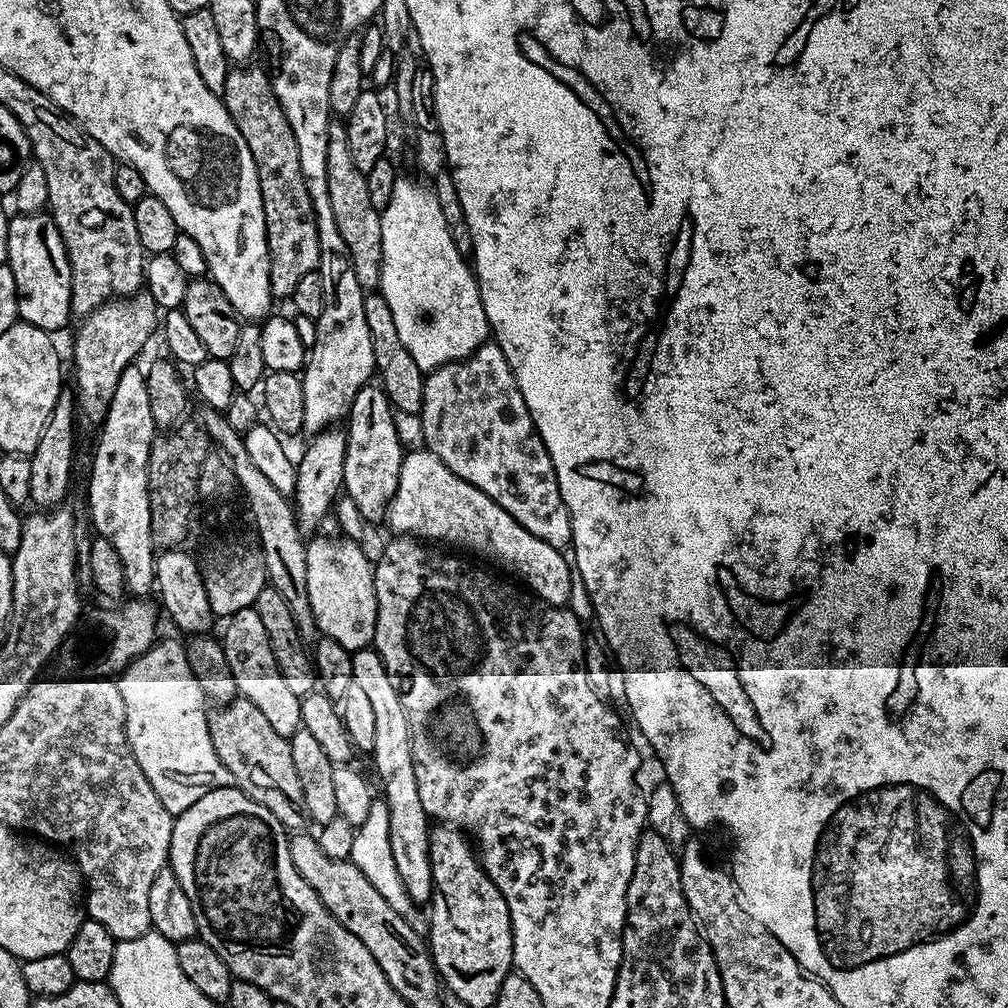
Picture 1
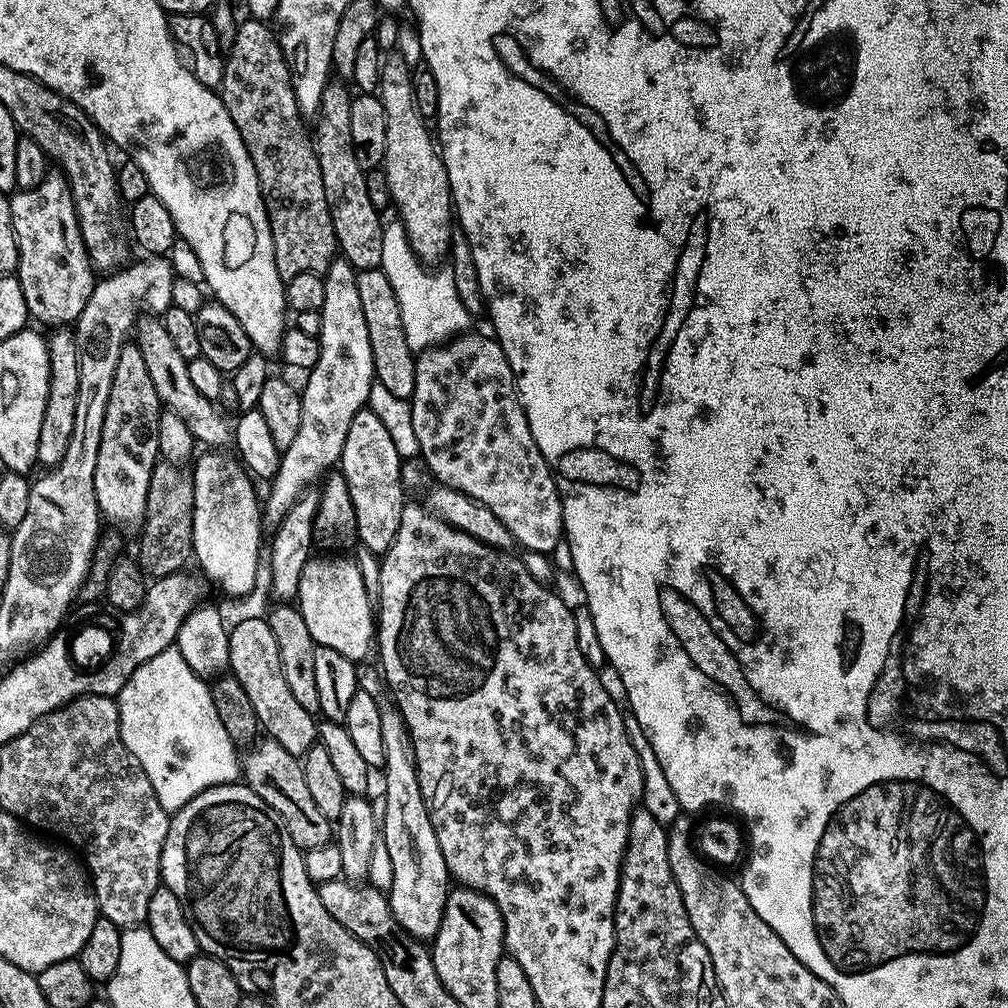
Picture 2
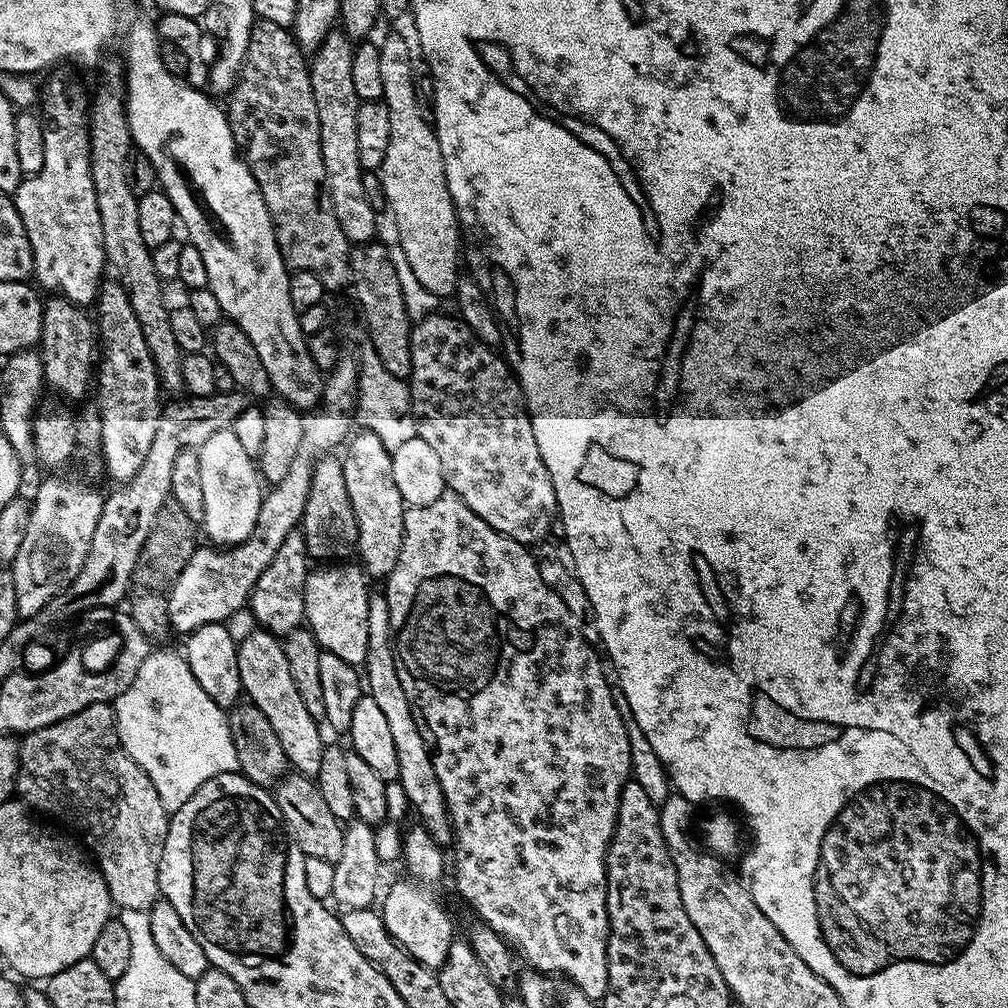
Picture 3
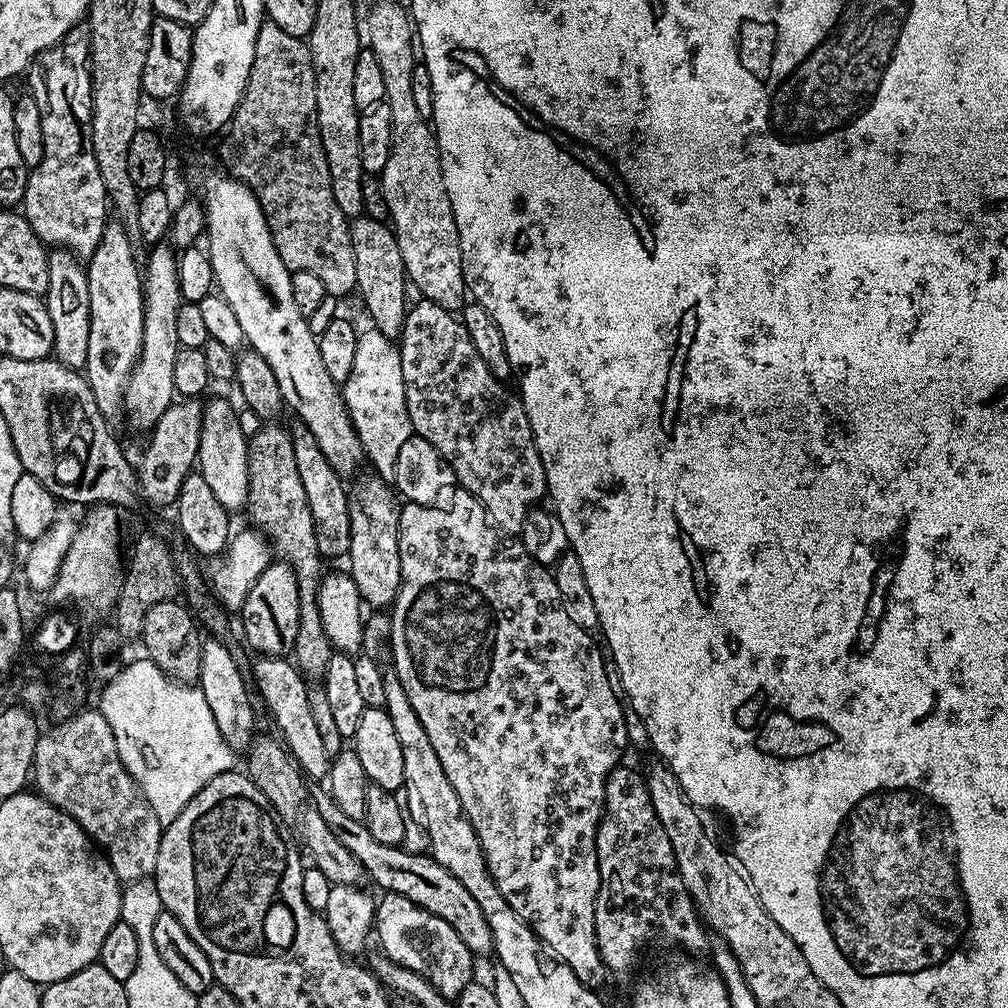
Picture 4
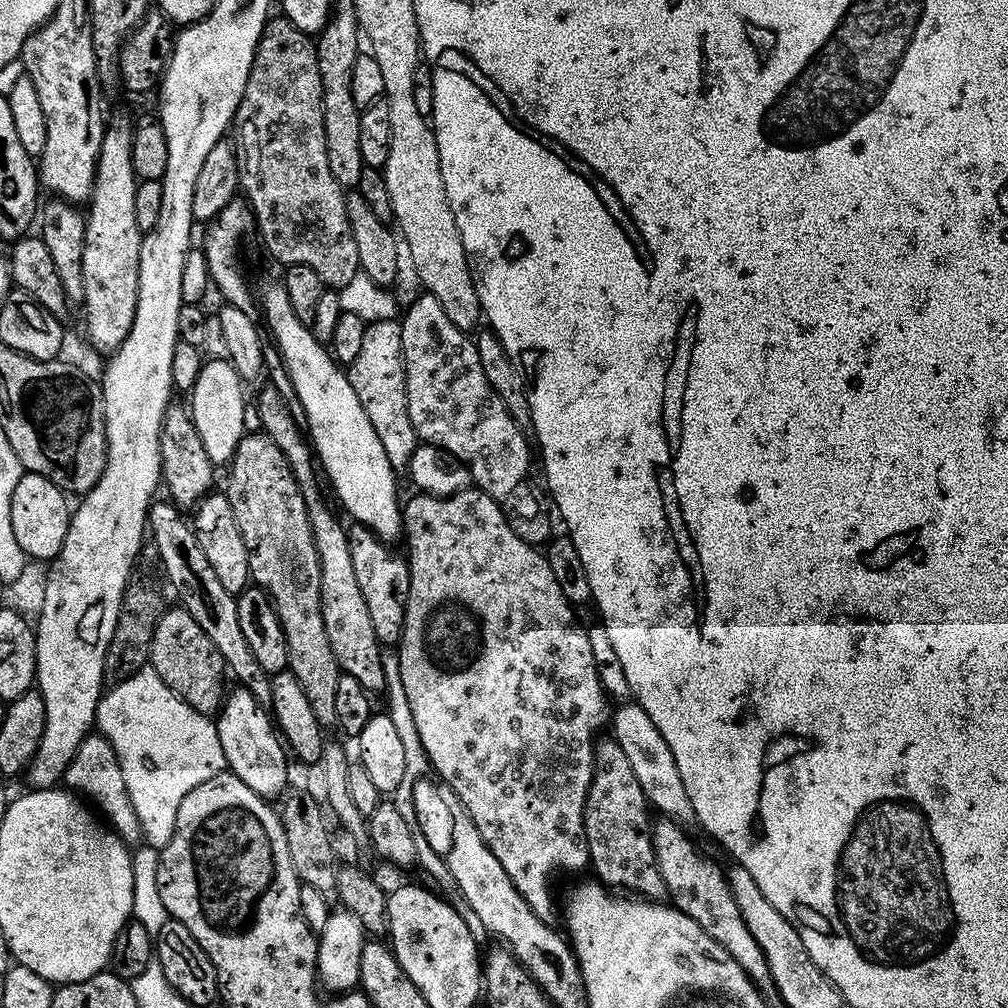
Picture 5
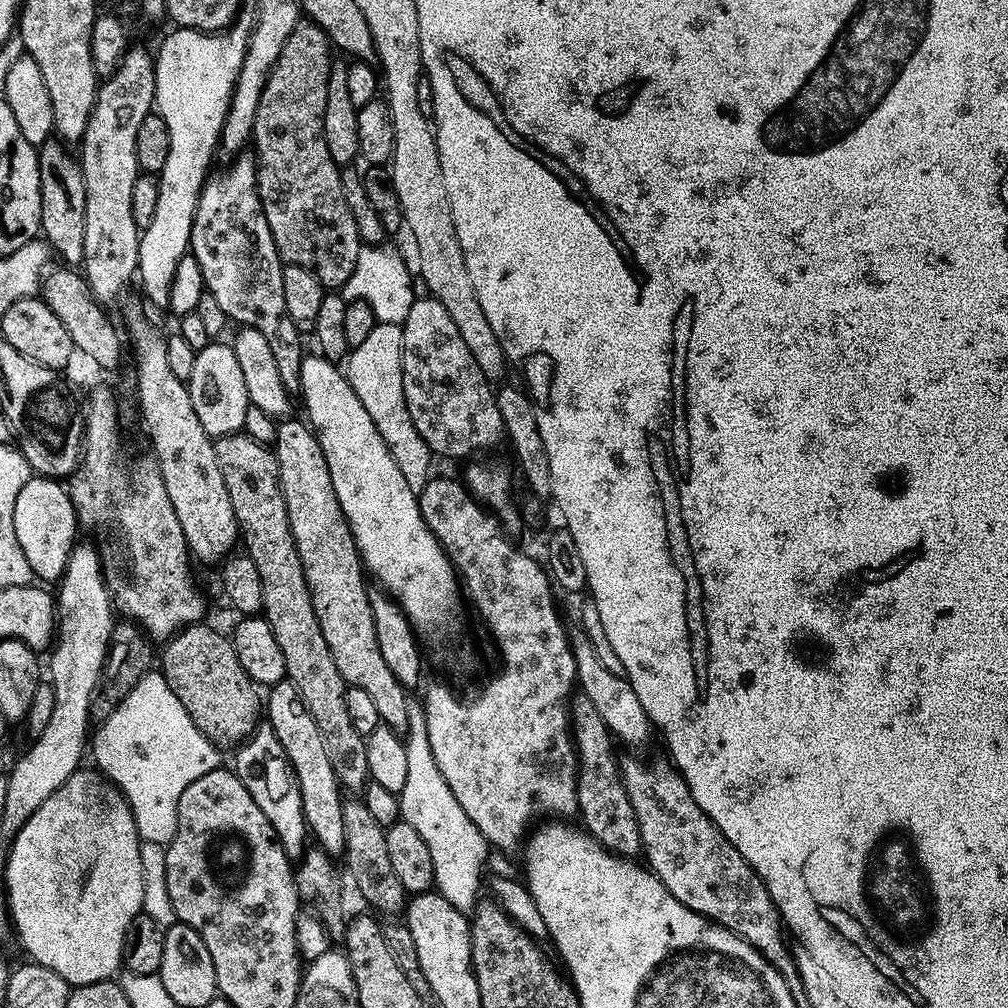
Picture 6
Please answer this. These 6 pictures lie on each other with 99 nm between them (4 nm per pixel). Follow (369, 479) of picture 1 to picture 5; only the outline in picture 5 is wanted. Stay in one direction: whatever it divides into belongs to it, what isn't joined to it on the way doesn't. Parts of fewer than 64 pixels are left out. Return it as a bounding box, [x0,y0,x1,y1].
[347,522,410,645]

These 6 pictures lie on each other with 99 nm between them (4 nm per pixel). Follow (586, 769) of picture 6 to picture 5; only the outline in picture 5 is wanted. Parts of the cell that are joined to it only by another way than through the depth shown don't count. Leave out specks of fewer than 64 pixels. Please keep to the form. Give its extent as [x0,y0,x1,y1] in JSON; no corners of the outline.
[584,738,668,902]

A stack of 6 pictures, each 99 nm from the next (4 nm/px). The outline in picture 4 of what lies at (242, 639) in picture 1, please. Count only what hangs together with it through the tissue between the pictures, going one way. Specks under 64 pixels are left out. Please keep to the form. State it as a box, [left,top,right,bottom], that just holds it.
[252,656,330,765]

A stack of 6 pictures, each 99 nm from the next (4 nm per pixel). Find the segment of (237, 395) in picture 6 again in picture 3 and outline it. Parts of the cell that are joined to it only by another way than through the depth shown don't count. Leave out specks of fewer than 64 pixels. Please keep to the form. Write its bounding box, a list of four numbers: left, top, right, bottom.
[198,427,262,546]

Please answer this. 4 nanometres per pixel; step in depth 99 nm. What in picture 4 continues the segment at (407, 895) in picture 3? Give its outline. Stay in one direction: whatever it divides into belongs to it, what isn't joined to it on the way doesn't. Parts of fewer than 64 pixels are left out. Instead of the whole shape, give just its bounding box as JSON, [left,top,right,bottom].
[375,892,474,998]

